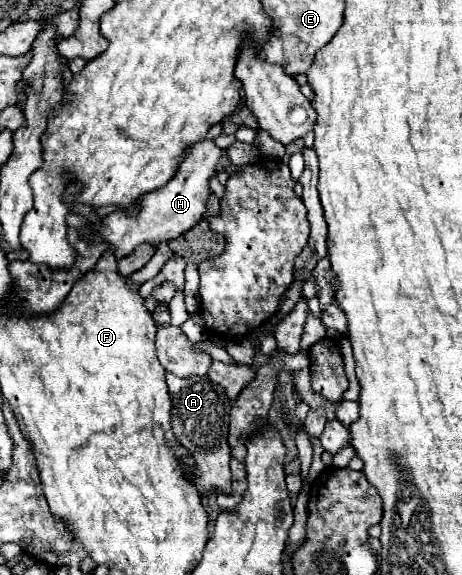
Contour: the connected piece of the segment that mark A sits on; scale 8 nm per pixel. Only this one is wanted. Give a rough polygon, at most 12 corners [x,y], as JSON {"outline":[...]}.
{"outline":[[166,373],[172,431],[204,495],[230,491],[232,403],[208,377]]}

